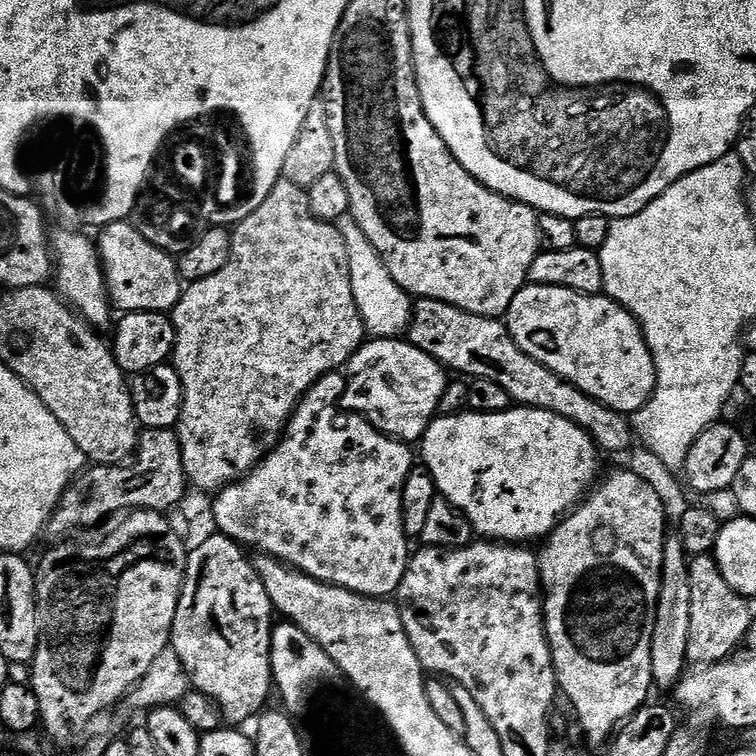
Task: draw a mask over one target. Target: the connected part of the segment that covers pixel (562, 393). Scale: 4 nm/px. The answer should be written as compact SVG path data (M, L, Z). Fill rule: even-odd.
M417 299L406 339L418 350L430 354L430 358L444 365L445 369L453 373L456 371L461 377L498 382L498 386L502 386L502 390L506 390L517 405L550 410L554 414L562 414L562 418L570 418L570 422L582 426L582 430L590 434L601 453L624 452L634 444L632 422L625 413L616 412L590 398L590 394L578 390L542 366L542 362L530 358L530 354L523 352L514 342L503 319L470 314L446 302Z

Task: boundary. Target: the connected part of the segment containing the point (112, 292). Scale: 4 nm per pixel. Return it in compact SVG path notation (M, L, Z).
M119 220L99 229L98 251L113 309L125 312L171 313L180 300L182 281L177 261L138 234L135 223Z

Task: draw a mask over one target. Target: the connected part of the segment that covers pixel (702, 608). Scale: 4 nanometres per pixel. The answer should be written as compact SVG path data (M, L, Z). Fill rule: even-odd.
M715 555L691 557L690 566L691 609L687 663L692 666L719 664L727 660L739 644L748 638L754 616L748 609L749 601L738 595L722 578L722 570L716 564Z

